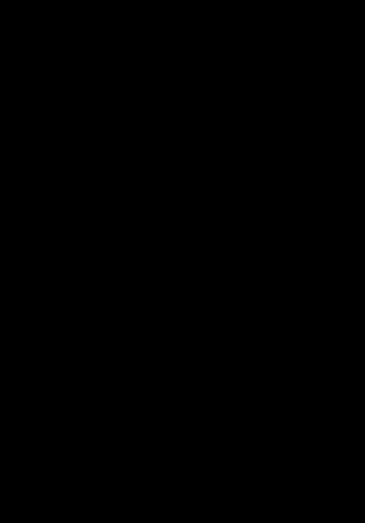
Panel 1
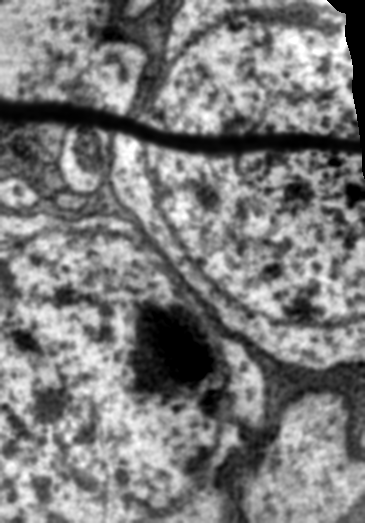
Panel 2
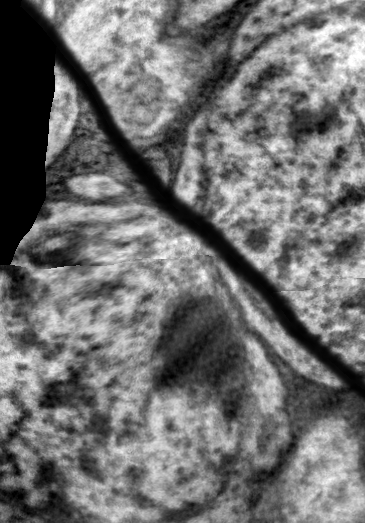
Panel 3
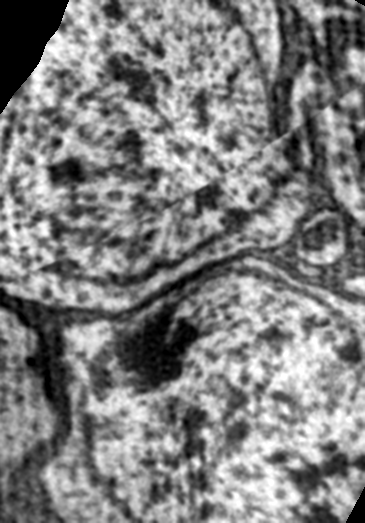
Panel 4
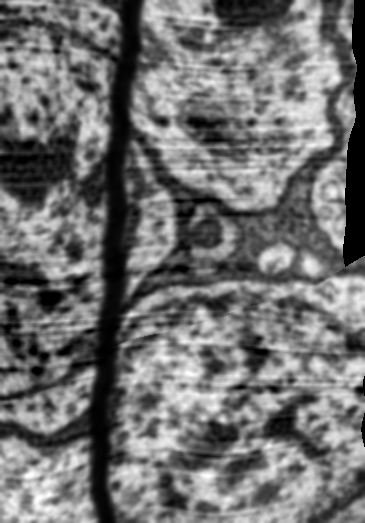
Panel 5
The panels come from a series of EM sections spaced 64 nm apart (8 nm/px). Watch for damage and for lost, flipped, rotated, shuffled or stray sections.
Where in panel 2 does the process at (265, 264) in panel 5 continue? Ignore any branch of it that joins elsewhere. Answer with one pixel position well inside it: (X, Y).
(15, 193)

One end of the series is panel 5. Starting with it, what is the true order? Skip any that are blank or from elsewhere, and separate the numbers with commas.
5, 4, 2, 3

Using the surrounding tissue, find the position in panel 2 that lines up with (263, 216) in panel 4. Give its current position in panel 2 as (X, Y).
(144, 173)

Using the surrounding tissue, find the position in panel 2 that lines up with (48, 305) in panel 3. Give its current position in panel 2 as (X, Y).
(38, 303)

